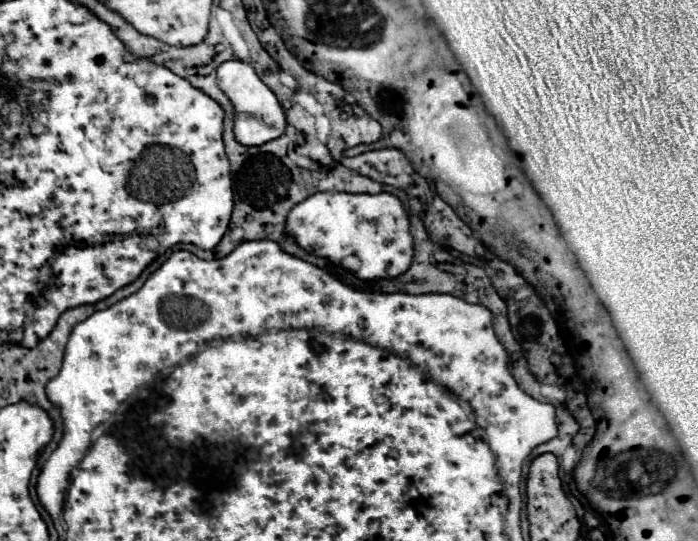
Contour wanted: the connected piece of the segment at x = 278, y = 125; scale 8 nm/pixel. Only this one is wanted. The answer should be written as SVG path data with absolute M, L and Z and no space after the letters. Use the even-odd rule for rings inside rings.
M229 60L223 62L217 68L217 86L225 92L225 96L233 104L233 134L235 140L243 146L261 146L269 140L279 138L285 132L287 120L285 112L275 98L275 94L261 82L261 78L255 74L253 66L241 60Z

